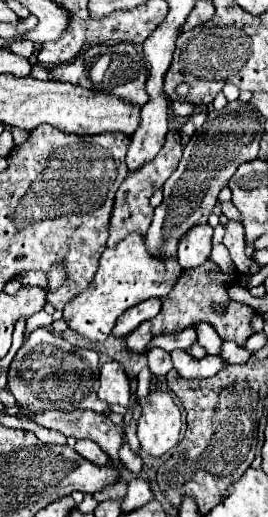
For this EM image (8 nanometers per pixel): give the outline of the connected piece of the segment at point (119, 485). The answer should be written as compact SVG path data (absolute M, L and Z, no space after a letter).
M117 479L111 487L105 487L103 491L97 491L93 497L95 497L97 501L105 501L105 499L111 499L111 497L123 499L123 497L125 497L125 491L127 491L127 483L125 483L123 479Z

